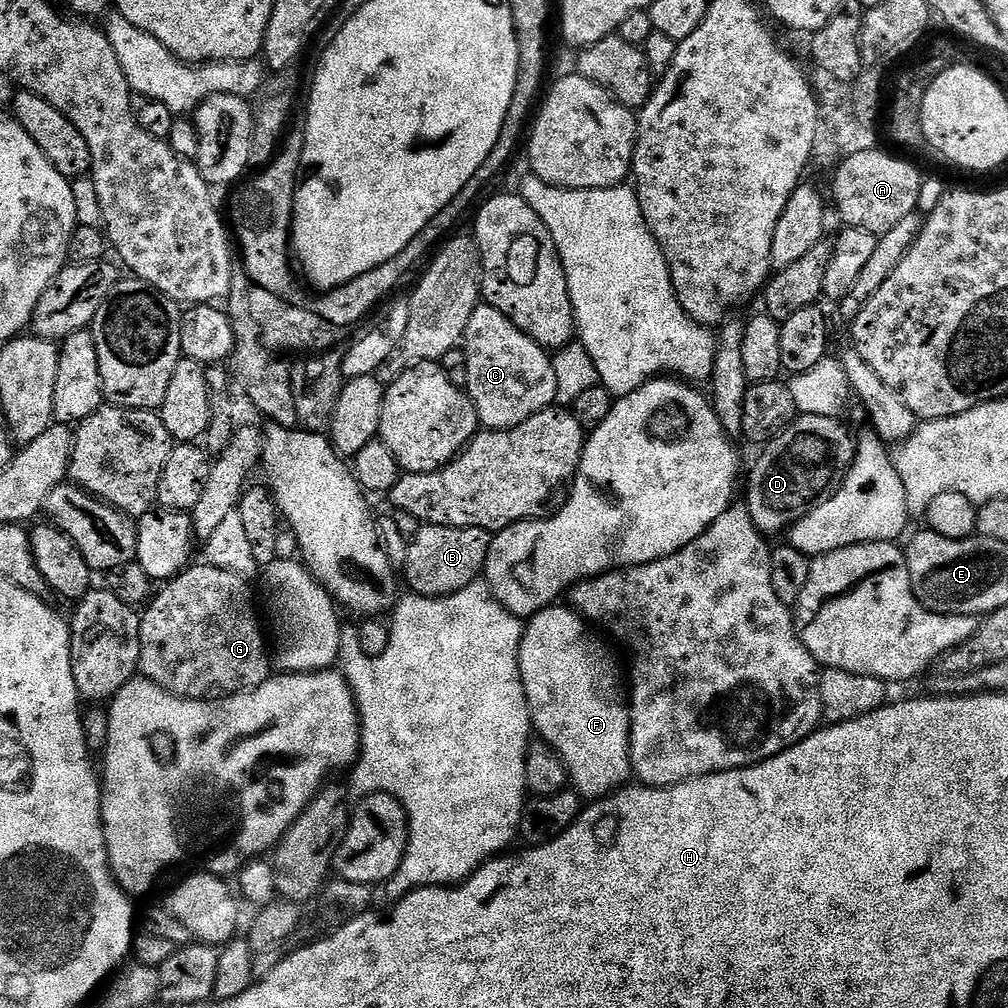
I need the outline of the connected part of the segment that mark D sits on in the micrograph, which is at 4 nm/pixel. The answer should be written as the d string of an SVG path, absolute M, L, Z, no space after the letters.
M800 414L775 440L763 445L764 453L748 476L746 501L750 518L762 534L799 525L829 495L833 487L832 460L841 466L852 463L856 457L856 440L838 421L836 416Z

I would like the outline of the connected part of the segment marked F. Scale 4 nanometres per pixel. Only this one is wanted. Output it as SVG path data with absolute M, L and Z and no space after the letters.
M546 607L527 621L520 643L522 682L532 711L533 729L539 739L545 740L564 759L575 791L584 798L603 798L625 787L633 775L632 710L626 695L626 680L620 677L615 654L598 637L592 636L589 621L571 607L560 607Z

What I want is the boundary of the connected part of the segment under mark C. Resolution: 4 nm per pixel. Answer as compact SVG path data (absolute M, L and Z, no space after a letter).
M480 303L474 310L474 314L470 314L470 322L464 331L462 351L466 358L464 367L466 391L474 402L480 423L485 429L513 428L526 422L526 418L553 407L557 403L558 378L554 374L549 349L542 347L537 340L530 338L522 330L518 330L518 326L514 326L514 322L506 318L506 314L502 314L496 308L491 308L488 303Z

